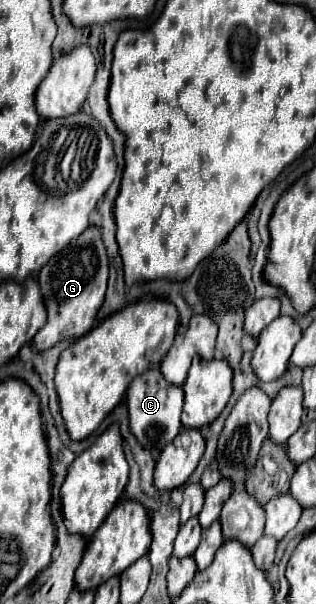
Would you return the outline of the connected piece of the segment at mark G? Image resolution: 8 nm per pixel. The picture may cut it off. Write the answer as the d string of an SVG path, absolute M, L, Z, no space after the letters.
M97 227L85 229L41 269L39 285L49 317L45 327L39 329L39 333L33 337L33 345L37 351L51 349L55 343L63 339L79 339L87 331L91 331L95 315L105 299L107 275L109 261L101 239L101 231Z

